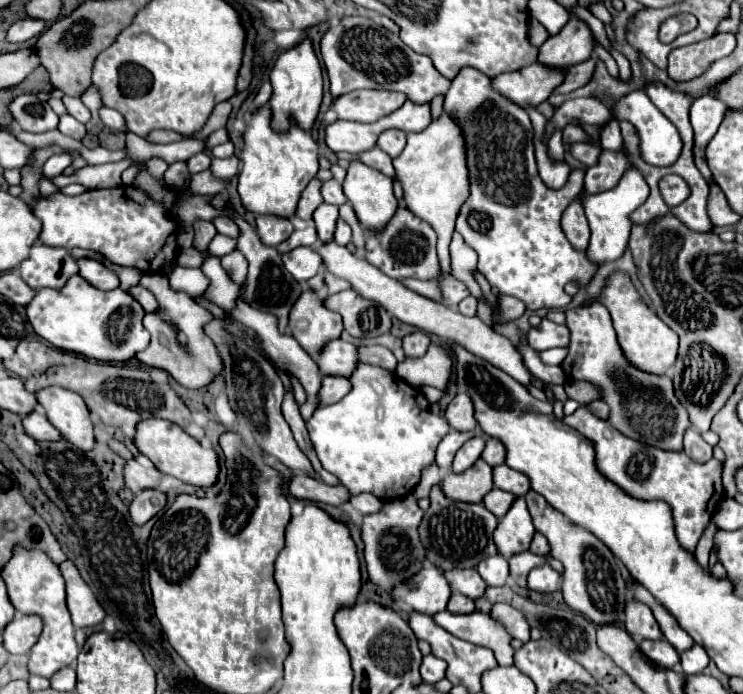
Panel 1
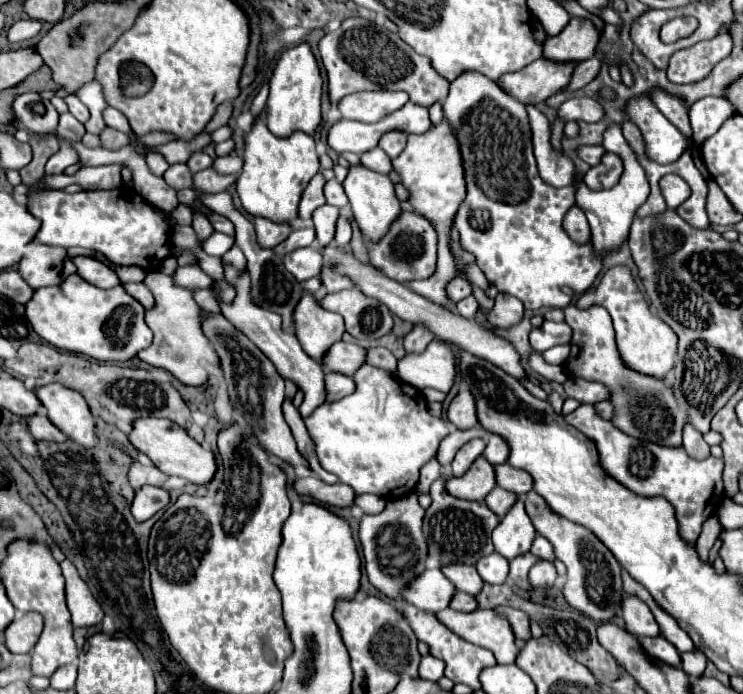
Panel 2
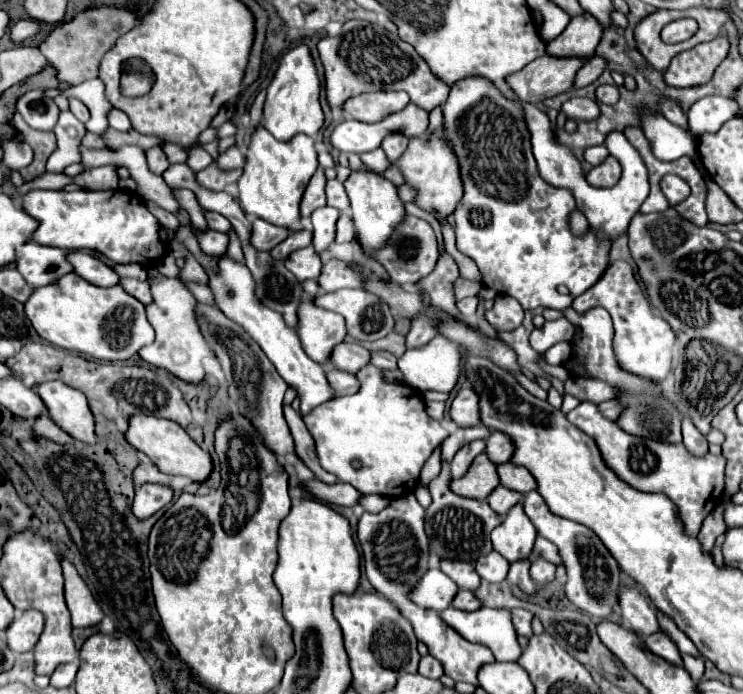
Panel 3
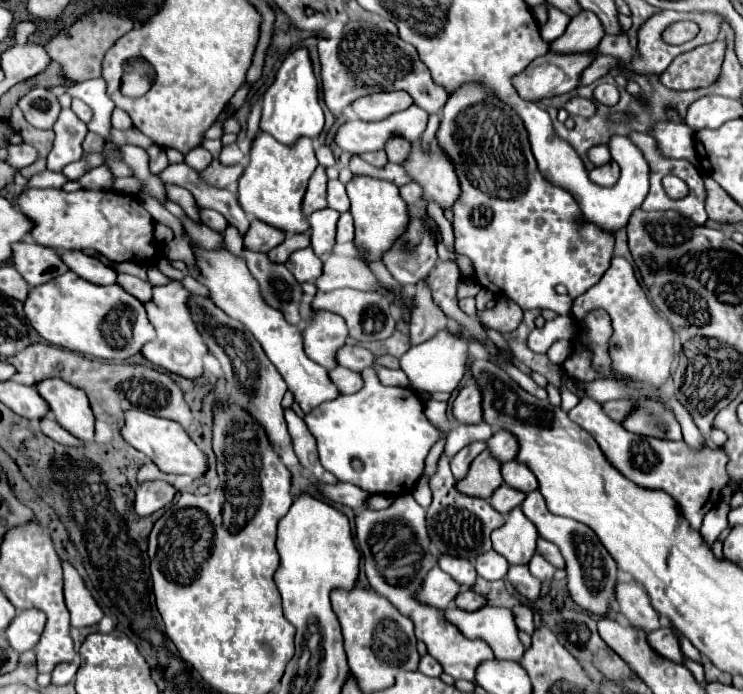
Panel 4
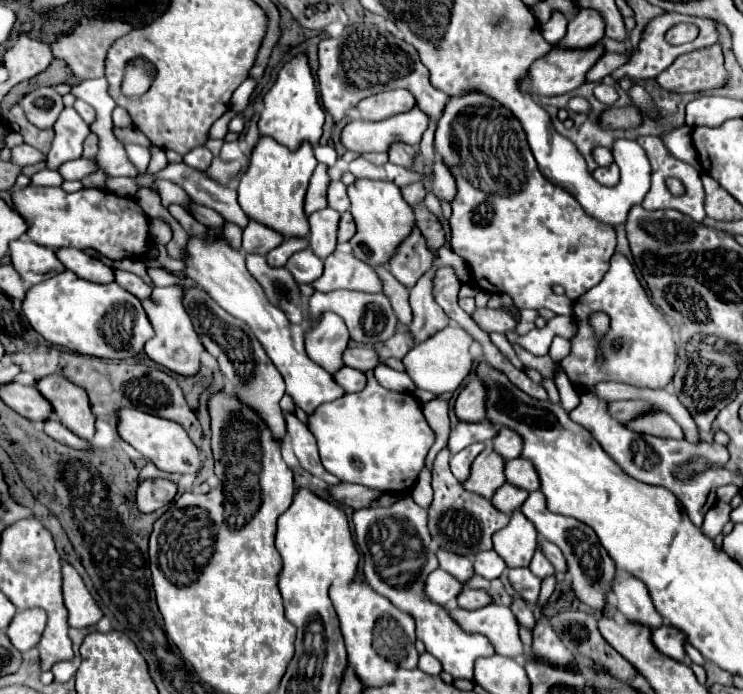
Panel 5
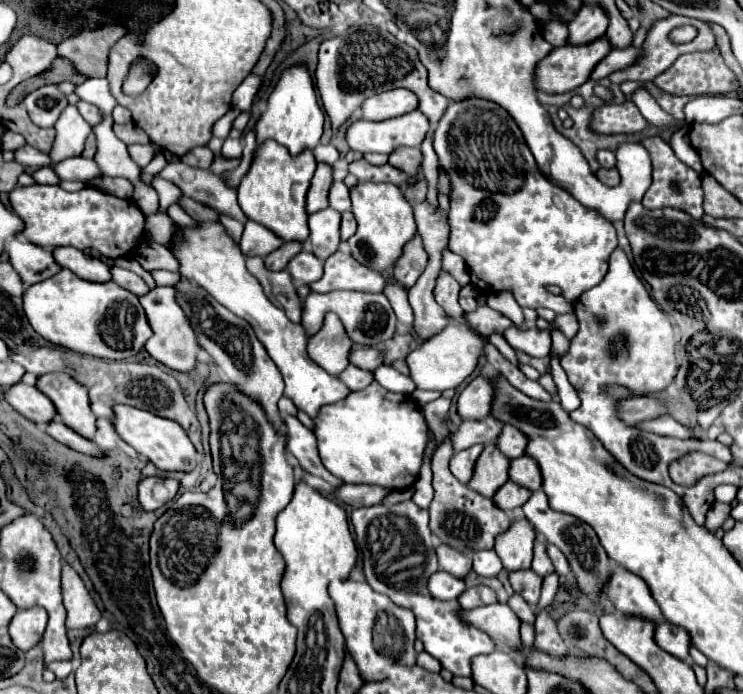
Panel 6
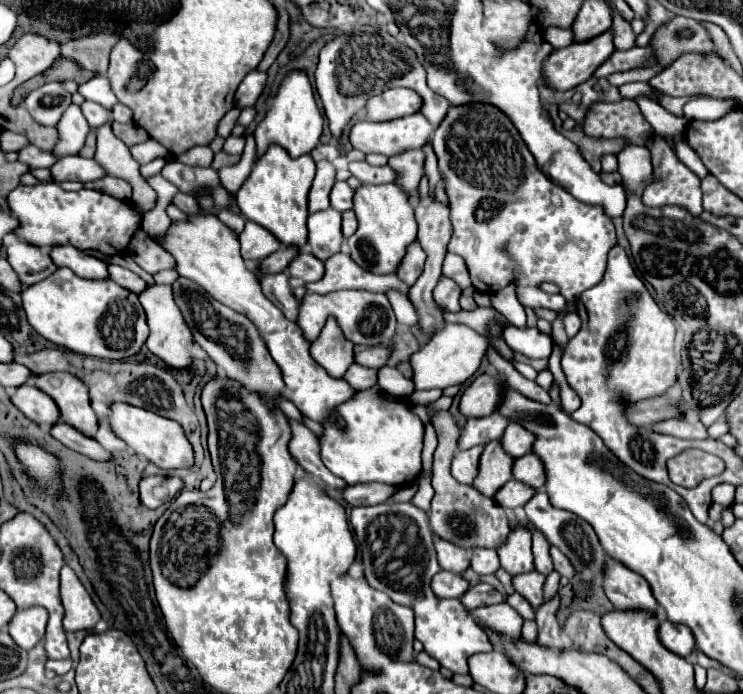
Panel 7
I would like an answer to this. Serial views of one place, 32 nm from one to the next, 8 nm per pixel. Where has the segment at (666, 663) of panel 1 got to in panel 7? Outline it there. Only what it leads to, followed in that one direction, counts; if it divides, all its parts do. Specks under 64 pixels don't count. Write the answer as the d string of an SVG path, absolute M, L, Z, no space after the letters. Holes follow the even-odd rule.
M664 620L658 628L658 638L664 648L668 648L670 652L674 652L682 658L688 658L692 654L694 636L692 636L690 628L682 626L682 624L672 624L672 622Z

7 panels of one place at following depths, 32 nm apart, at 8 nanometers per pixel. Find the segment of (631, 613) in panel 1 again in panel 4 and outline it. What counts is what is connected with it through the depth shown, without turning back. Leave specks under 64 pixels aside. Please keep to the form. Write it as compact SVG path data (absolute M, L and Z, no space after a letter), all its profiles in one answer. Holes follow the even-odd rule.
M620 580L616 584L616 602L620 606L620 614L630 622L630 626L640 628L646 634L660 628L658 612L652 608L642 584L636 580Z

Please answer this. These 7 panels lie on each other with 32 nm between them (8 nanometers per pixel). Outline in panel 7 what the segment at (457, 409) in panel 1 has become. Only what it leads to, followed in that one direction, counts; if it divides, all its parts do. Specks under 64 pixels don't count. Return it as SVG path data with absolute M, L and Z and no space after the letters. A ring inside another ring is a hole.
M478 376L460 398L460 412L466 418L484 418L490 416L498 402L500 402L500 390L502 390L502 378L500 376Z

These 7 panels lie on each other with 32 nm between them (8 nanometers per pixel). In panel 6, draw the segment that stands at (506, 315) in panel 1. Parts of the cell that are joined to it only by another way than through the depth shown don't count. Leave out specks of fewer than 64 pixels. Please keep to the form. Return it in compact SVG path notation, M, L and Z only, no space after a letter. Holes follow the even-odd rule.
M478 306L474 312L466 314L466 318L484 336L490 336L492 332L500 332L502 334L506 328L512 328L514 326L514 322L508 316L504 316L498 310L492 310L488 306Z

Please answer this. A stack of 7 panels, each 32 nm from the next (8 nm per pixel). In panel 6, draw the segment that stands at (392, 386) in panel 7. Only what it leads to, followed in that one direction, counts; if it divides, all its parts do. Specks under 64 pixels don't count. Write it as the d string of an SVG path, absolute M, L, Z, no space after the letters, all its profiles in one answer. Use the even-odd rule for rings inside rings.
M382 364L382 366L378 366L374 370L374 378L386 390L400 392L400 394L406 394L406 396L410 396L414 392L414 388L416 388L410 376L404 376L398 370L394 370L392 366L386 366L386 364Z

